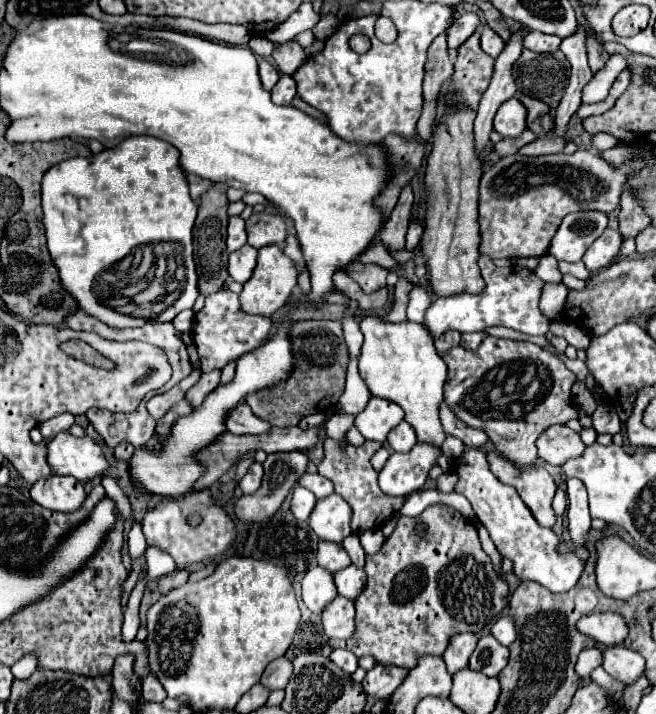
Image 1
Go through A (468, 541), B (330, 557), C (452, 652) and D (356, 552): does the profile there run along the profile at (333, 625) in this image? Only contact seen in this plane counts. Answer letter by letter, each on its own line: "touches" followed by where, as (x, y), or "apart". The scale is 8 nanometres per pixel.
A: touches (354, 626)
B: apart
C: apart
D: apart

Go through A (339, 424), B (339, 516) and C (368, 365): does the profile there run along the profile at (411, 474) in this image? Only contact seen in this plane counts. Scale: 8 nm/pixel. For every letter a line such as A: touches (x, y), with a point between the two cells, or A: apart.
A: apart
B: apart
C: touches (429, 443)

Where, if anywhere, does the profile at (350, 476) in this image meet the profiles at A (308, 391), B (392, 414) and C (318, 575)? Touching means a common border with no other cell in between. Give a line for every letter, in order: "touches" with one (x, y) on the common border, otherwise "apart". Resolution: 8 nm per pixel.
A: apart
B: touches (375, 441)
C: apart

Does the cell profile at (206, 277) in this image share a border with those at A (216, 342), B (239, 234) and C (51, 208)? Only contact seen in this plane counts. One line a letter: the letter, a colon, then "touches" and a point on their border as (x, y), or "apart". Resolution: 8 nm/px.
A: touches (213, 292)
B: touches (226, 236)
C: touches (193, 250)

